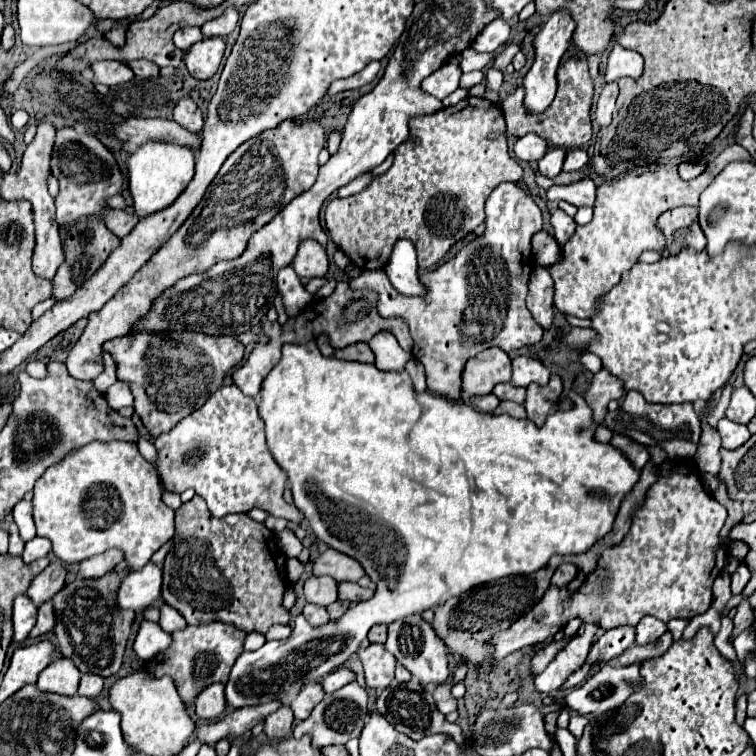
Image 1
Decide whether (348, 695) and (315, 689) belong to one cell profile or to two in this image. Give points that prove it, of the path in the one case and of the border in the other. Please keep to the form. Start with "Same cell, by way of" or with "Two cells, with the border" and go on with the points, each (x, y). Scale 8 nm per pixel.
Two cells, with the border (298, 721), (307, 719), (315, 709), (315, 706), (323, 700), (326, 693)

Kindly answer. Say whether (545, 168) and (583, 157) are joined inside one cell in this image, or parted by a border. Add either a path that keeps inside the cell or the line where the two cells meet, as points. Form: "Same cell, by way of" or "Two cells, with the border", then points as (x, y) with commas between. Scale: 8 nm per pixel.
Two cells, with the border (563, 171), (567, 150)

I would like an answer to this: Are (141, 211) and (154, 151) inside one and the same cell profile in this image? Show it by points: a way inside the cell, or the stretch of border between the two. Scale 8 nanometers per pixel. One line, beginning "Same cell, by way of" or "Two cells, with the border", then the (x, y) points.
Same cell, by way of (153, 181)

